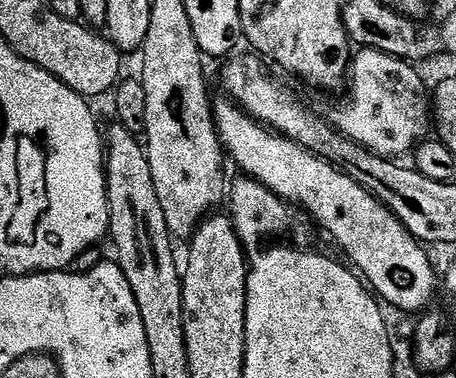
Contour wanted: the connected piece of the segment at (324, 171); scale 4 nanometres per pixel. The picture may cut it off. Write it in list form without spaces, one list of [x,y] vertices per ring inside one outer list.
[[[220,95],[220,98],[215,98],[214,120],[221,146],[226,150],[231,164],[233,161],[241,169],[241,174],[251,177],[253,181],[262,182],[270,192],[278,194],[289,203],[295,203],[301,210],[304,208],[336,240],[337,247],[345,253],[343,256],[351,262],[355,272],[360,274],[368,288],[385,306],[393,305],[404,313],[416,313],[431,303],[432,296],[438,293],[438,273],[436,277],[435,271],[432,270],[432,261],[428,258],[429,250],[413,237],[412,232],[401,221],[392,216],[391,211],[373,193],[354,183],[354,179],[350,179],[347,173],[337,169],[323,157],[317,157],[289,137],[282,137],[261,125],[227,96]]]

